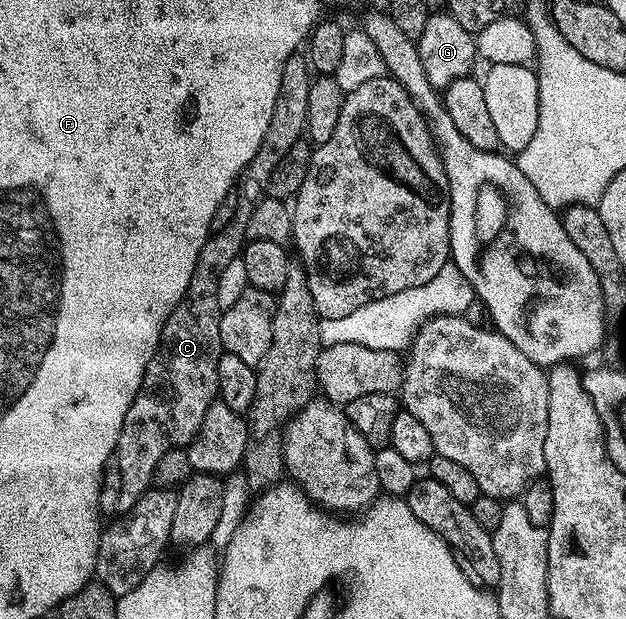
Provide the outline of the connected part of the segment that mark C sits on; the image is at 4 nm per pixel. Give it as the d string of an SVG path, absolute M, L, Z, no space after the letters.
M297 53L288 58L282 69L282 85L278 89L278 101L274 101L274 113L268 122L266 137L262 137L262 145L258 145L258 153L244 166L244 172L238 180L240 200L233 223L226 225L220 231L212 231L208 239L202 245L198 253L198 261L194 265L194 273L190 273L190 285L186 293L178 301L178 305L170 313L170 317L164 322L164 328L160 333L160 343L156 347L154 357L146 365L146 373L142 377L142 385L130 405L126 409L126 421L122 421L122 429L118 433L118 441L114 458L118 461L118 469L122 469L122 501L121 508L133 507L136 500L153 486L152 474L158 465L158 457L175 447L187 448L188 444L196 438L198 429L202 425L202 417L206 415L206 409L217 402L220 386L218 385L218 361L222 354L220 346L220 317L222 309L218 305L218 281L230 265L230 261L241 258L246 242L246 225L252 212L252 208L260 202L265 194L270 173L290 153L290 145L301 142L306 132L306 100L310 97L310 85L313 76L310 74L310 63L303 54Z

